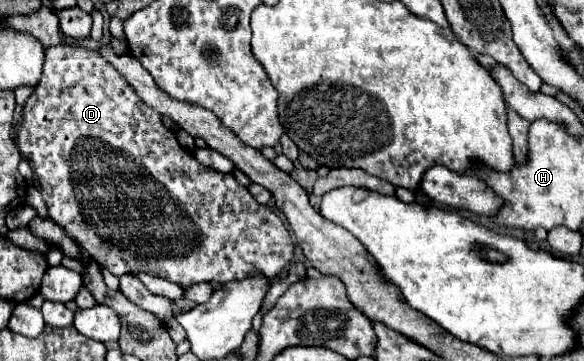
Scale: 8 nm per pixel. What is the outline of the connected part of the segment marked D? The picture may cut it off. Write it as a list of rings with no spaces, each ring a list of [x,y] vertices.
[[[51,46],[45,50],[45,68],[41,74],[41,82],[35,86],[35,92],[27,100],[23,108],[23,122],[17,130],[17,148],[21,156],[33,166],[33,172],[39,182],[39,192],[43,200],[47,202],[49,216],[71,236],[79,242],[81,248],[85,248],[91,258],[105,266],[115,276],[131,274],[131,272],[147,272],[151,276],[161,276],[165,280],[171,280],[179,284],[181,288],[189,288],[199,282],[231,282],[241,280],[243,276],[263,272],[267,278],[277,278],[281,272],[293,262],[293,240],[289,232],[285,230],[283,222],[277,218],[277,214],[255,202],[255,198],[249,194],[245,186],[241,186],[231,174],[221,174],[211,168],[205,168],[195,160],[195,156],[185,150],[179,142],[173,130],[167,128],[161,122],[161,114],[153,112],[135,92],[125,84],[125,78],[107,62],[97,56],[97,50],[85,48],[85,46]]]

